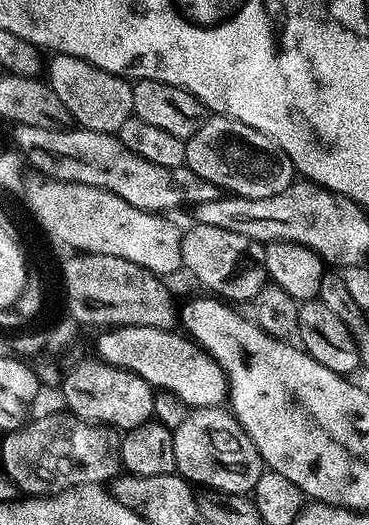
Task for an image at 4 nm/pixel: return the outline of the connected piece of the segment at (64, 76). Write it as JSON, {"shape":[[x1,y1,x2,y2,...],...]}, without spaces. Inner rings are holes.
{"shape":[[54,54,48,62,48,84,56,96,60,96,60,104,68,108,75,123,83,130,104,132,117,135,120,124,132,117,132,85,120,74,104,72,104,68,96,68,96,64,88,64,88,60,80,60,80,56]]}

